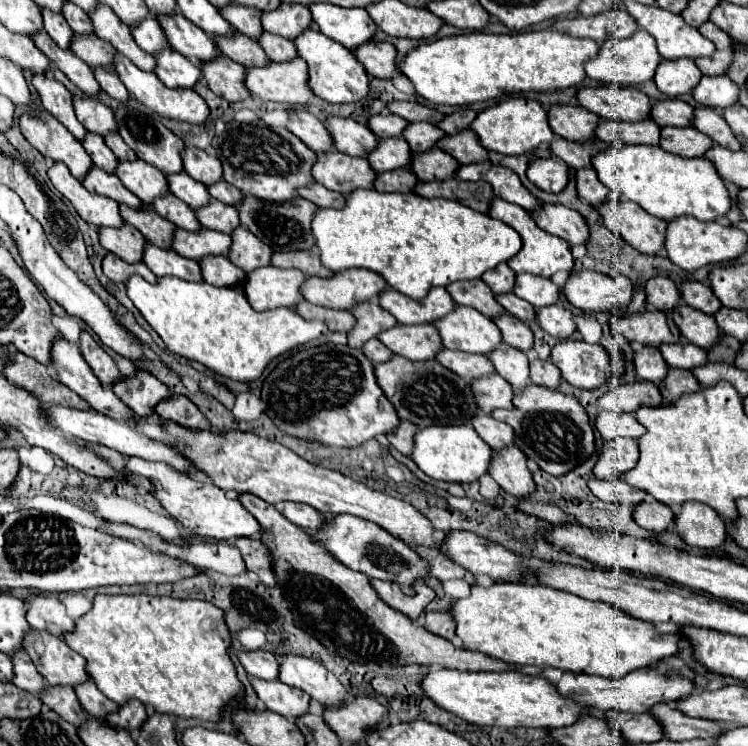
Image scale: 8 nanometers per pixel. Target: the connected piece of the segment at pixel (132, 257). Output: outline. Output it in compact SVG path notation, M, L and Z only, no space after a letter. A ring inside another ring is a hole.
M124 223L120 229L112 227L102 227L100 229L100 245L124 259L126 263L140 263L142 261L142 251L146 247L146 239L142 239L142 233Z

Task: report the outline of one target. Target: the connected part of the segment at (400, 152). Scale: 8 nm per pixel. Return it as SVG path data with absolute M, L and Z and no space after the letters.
M402 137L380 141L378 149L368 155L368 161L376 173L394 171L396 167L410 167L410 159L412 159L410 145Z

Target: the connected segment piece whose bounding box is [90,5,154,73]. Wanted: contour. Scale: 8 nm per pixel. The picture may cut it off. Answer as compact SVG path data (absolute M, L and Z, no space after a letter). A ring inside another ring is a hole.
M98 5L98 9L90 15L90 19L94 25L94 33L100 39L108 41L120 55L128 57L138 69L154 73L154 57L136 45L130 27L126 23L122 23L114 15L114 11L110 11L110 7Z

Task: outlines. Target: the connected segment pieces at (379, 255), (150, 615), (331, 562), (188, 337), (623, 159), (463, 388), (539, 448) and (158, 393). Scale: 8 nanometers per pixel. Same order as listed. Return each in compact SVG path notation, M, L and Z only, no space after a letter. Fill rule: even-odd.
M356 189L346 197L342 209L318 209L312 219L312 231L324 267L334 273L354 267L376 271L392 289L412 299L422 299L430 289L448 287L454 281L480 279L486 271L502 261L510 261L510 257L518 255L522 249L522 239L514 229L510 229L510 225L466 205L446 199L426 199L414 193L378 193L376 189Z
M98 595L94 599L94 605L92 609L76 623L76 629L74 633L66 633L64 635L64 641L76 651L80 653L86 661L88 661L88 673L92 677L92 681L96 683L96 687L108 697L112 699L114 703L126 703L126 699L138 699L142 701L144 705L152 705L158 713L166 713L166 715L172 715L172 717L182 717L182 719L202 719L202 721L212 721L212 723L218 723L222 721L222 715L224 715L224 709L232 703L232 701L238 701L246 695L246 689L242 685L242 681L238 679L238 673L236 673L236 665L232 663L232 657L230 657L230 645L232 645L232 633L224 621L224 611L214 607L212 603L208 601L192 601L192 599L172 599L172 597L150 597L150 595Z
M240 493L244 509L256 517L262 527L262 543L270 547L274 559L274 577L282 595L290 603L294 625L310 633L332 653L364 665L428 665L448 667L460 671L512 671L514 665L506 665L500 659L490 659L482 653L456 649L450 641L430 635L424 627L412 625L412 621L388 607L370 585L370 577L350 567L342 567L326 549L316 545L310 535L290 523L274 505L258 499L250 493Z
M132 275L126 287L136 309L172 353L198 361L214 373L242 383L256 381L272 359L328 333L326 323L306 321L294 309L282 307L258 313L248 305L244 293L232 287L218 289L208 283L192 283L178 277L160 277L156 285L150 285L138 275Z
M624 145L594 155L592 167L604 185L664 221L672 221L682 215L692 215L700 221L716 221L732 207L732 199L722 177L718 175L714 163L704 157L686 159L662 151L660 147Z
M394 355L390 361L376 365L376 379L388 401L394 403L400 419L410 421L420 429L432 425L464 425L478 413L470 383L442 367L436 359L426 363L410 363L410 359Z
M530 383L524 391L514 395L514 405L516 409L512 411L494 409L492 417L514 427L516 447L534 459L542 471L550 475L566 475L596 453L596 439L588 413L574 397Z
M138 371L128 377L120 377L112 385L112 391L122 403L126 403L136 415L148 415L158 401L170 395L168 387L150 371Z

